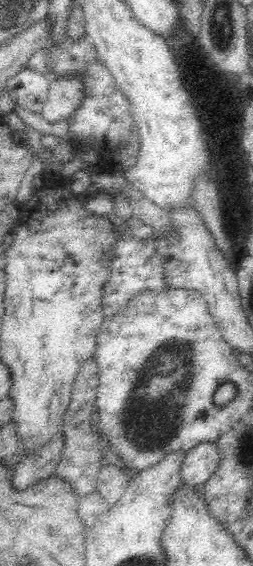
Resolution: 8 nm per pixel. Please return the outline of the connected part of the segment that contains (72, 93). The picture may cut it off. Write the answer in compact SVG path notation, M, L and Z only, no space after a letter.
M63 76L50 79L48 100L41 116L49 124L61 123L81 105L83 90L81 80L77 76Z

